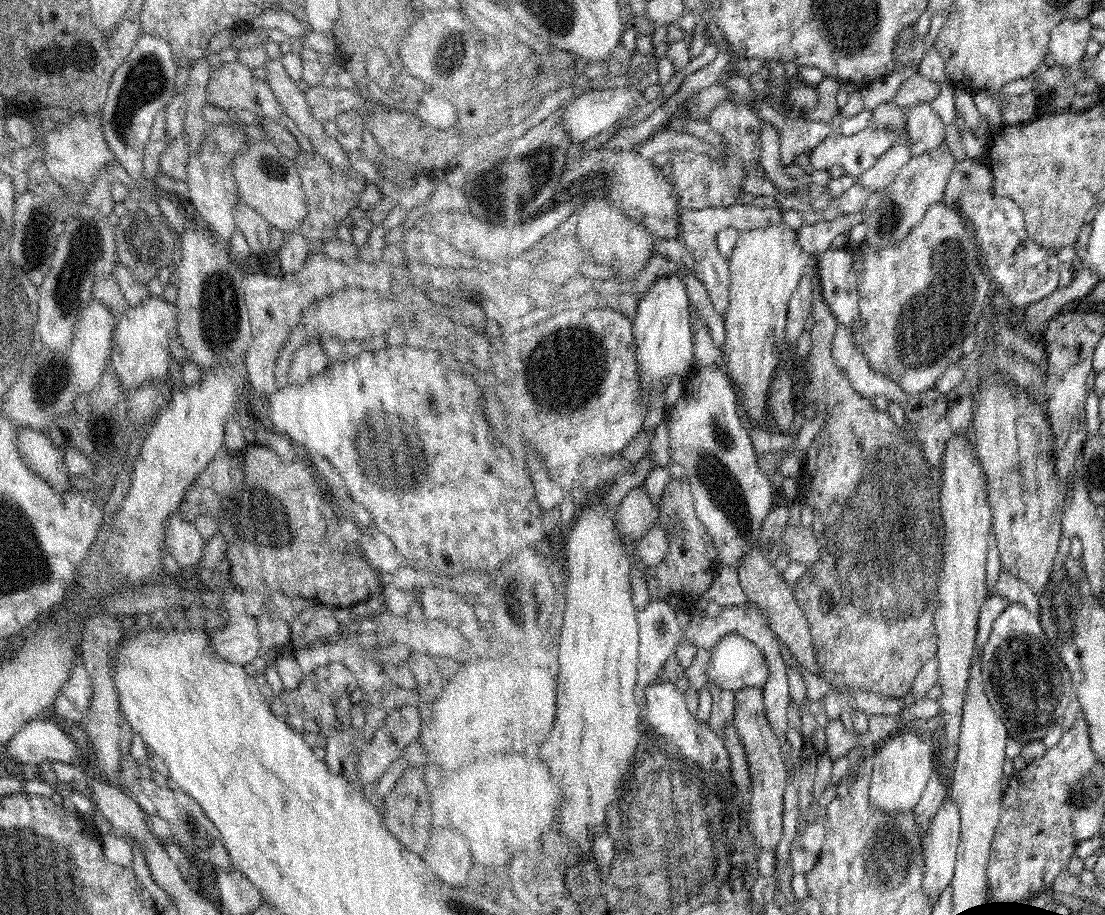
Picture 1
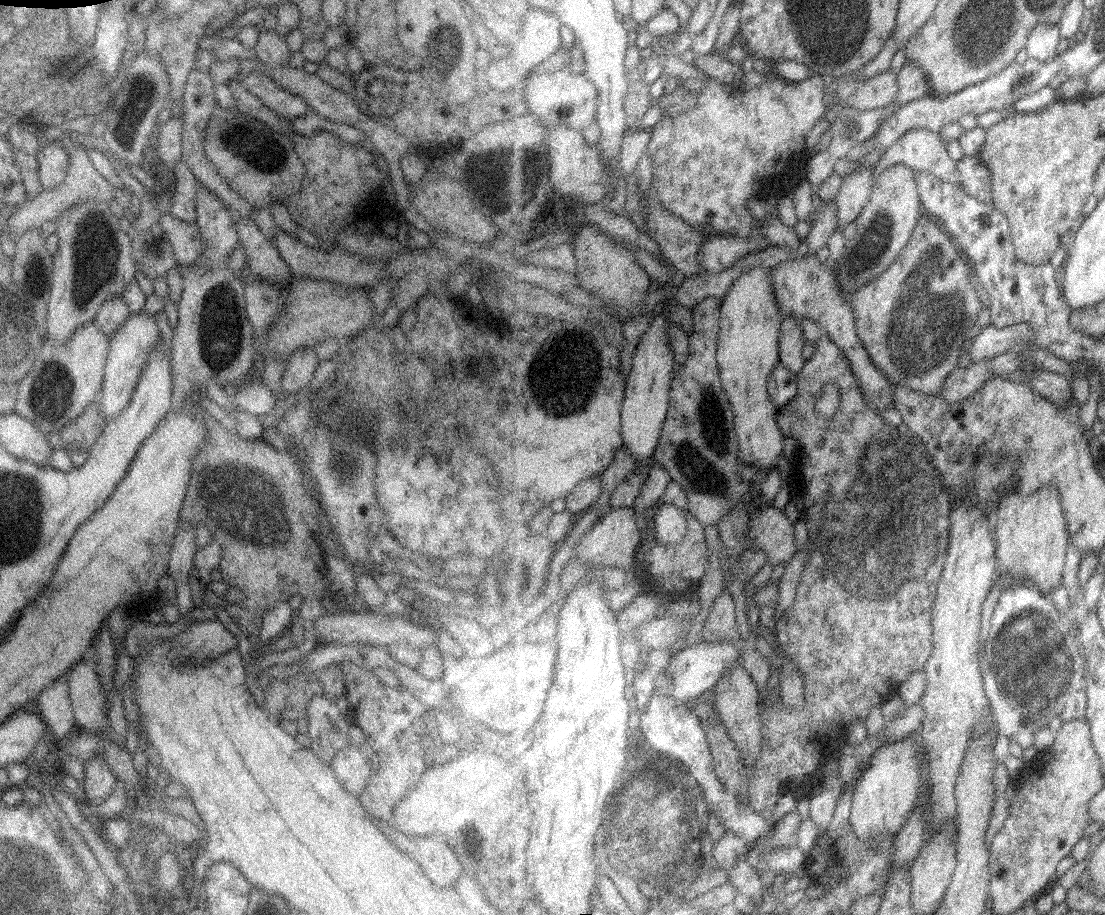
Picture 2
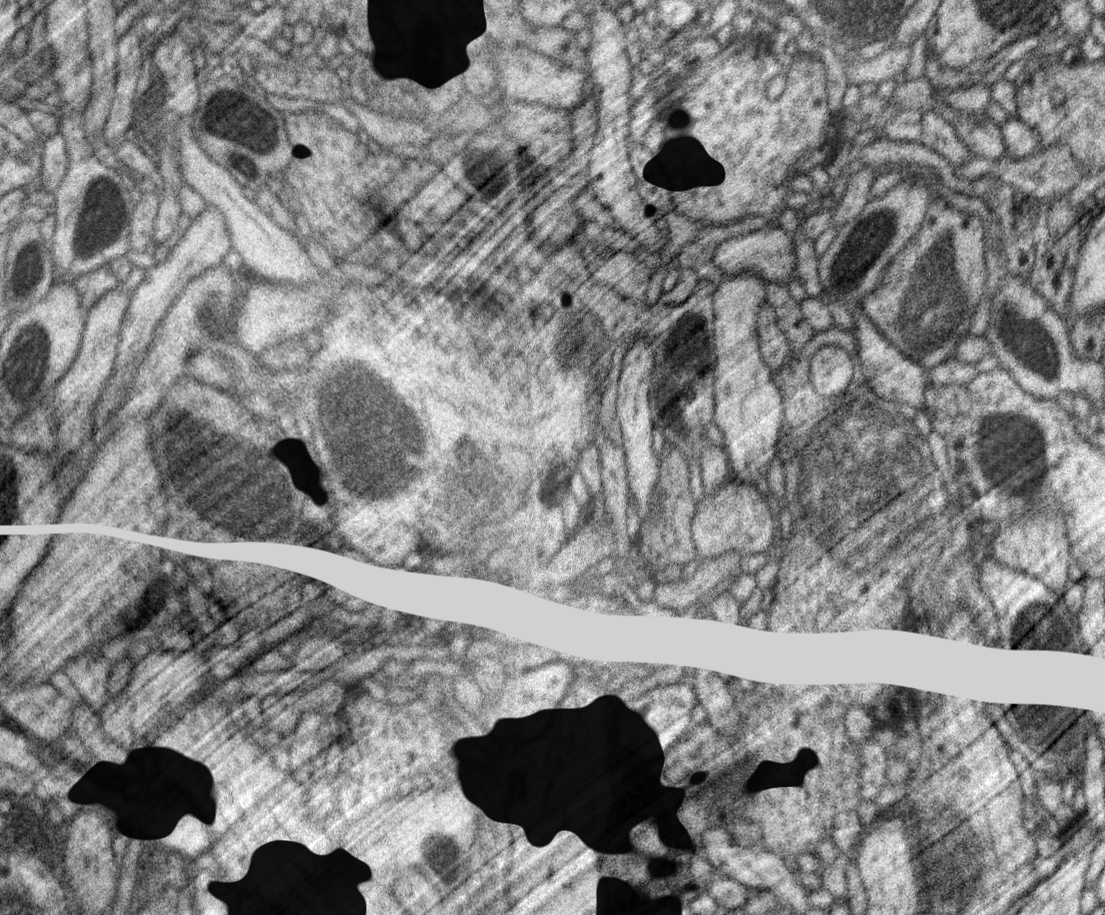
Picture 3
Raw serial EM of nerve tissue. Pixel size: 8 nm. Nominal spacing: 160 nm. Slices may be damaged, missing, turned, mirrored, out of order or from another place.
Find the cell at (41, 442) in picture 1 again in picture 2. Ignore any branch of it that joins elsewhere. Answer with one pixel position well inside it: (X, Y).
(16, 435)

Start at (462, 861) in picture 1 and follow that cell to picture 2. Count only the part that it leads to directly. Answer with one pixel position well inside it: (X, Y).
(437, 861)

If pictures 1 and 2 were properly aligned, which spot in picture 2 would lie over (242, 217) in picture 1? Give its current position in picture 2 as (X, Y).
(250, 217)

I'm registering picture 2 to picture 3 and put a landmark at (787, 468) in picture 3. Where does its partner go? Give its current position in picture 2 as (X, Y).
(796, 491)

